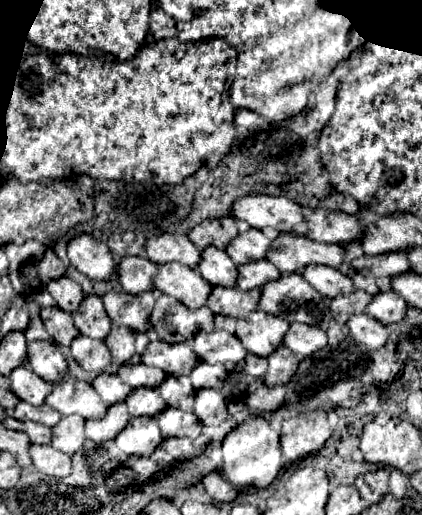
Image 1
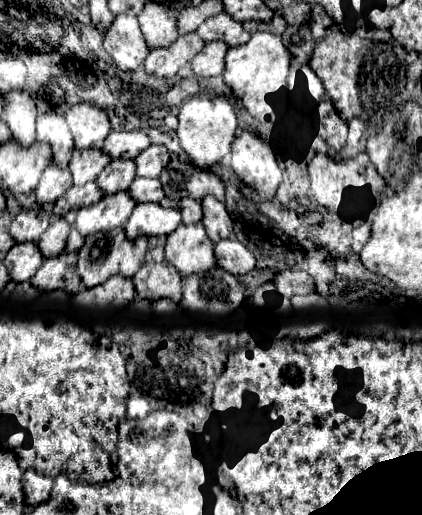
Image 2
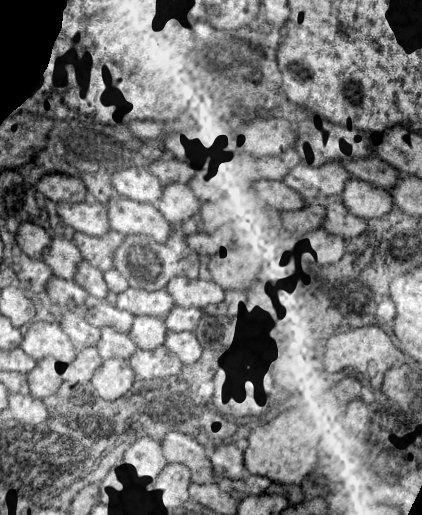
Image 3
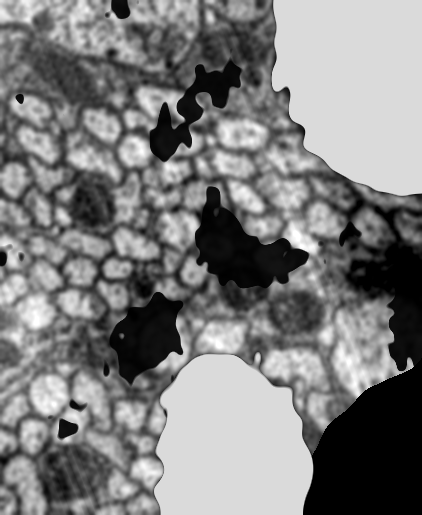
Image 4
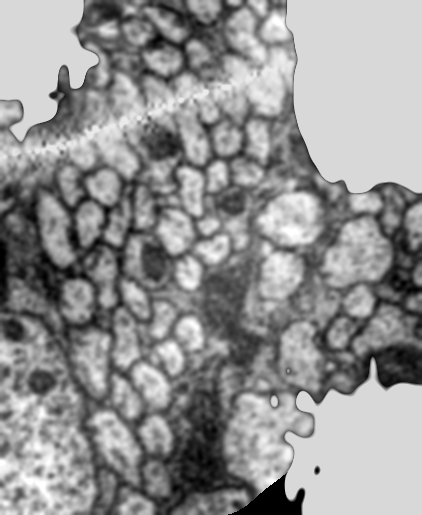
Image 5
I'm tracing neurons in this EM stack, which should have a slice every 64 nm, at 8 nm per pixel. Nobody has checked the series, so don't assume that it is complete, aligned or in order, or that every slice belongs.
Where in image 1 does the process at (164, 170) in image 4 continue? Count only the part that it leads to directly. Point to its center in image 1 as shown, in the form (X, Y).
(255, 274)

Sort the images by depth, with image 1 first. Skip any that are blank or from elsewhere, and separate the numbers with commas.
1, 2, 5, 3, 4

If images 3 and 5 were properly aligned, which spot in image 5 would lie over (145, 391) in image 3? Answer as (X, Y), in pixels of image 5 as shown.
(280, 124)

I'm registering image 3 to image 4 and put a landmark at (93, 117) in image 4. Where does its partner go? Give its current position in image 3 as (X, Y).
(121, 175)

